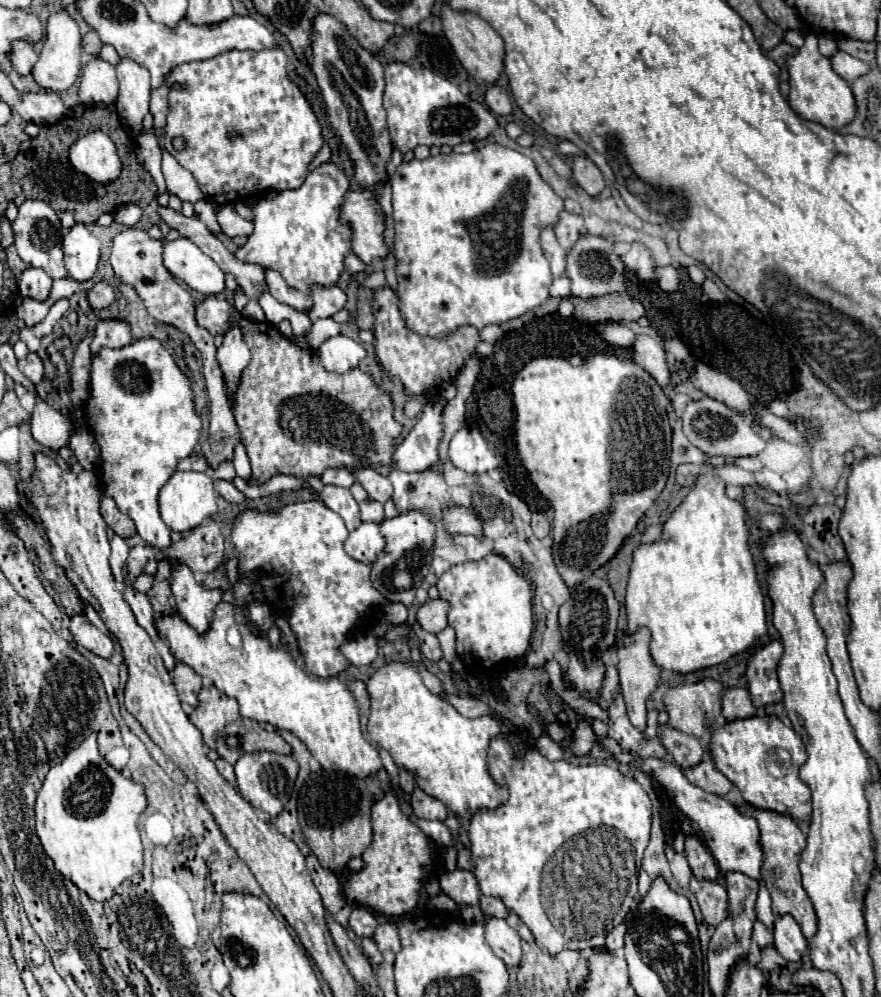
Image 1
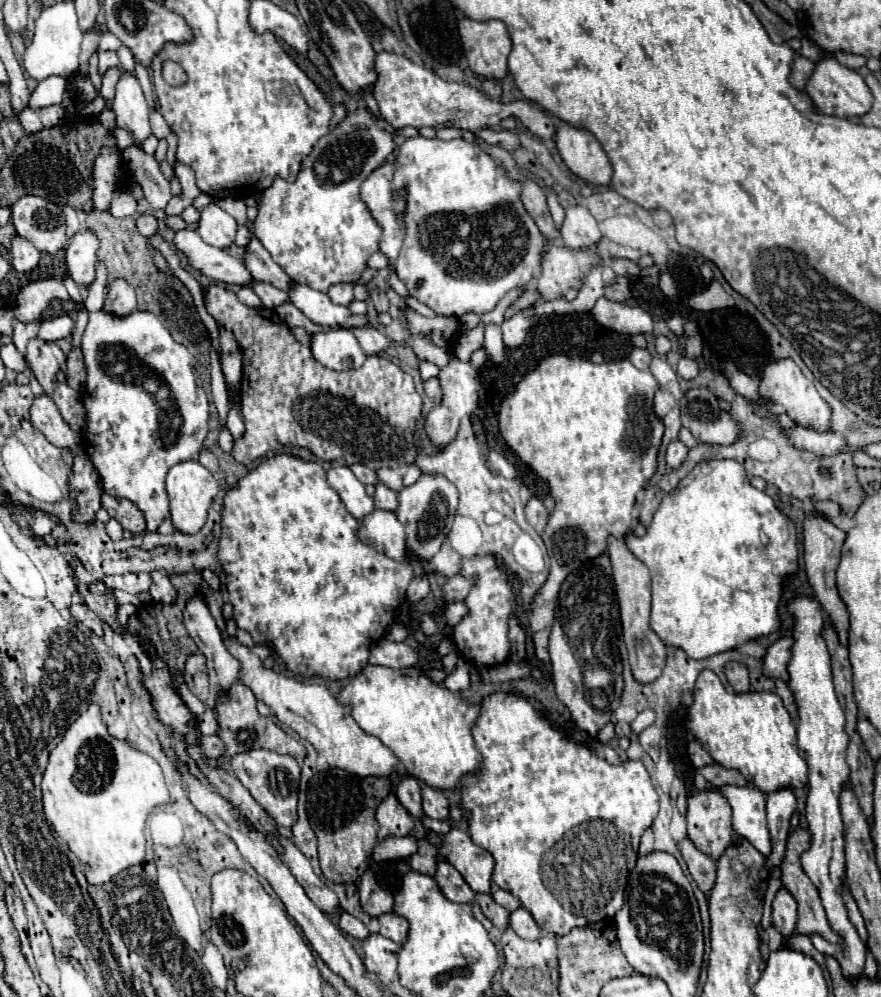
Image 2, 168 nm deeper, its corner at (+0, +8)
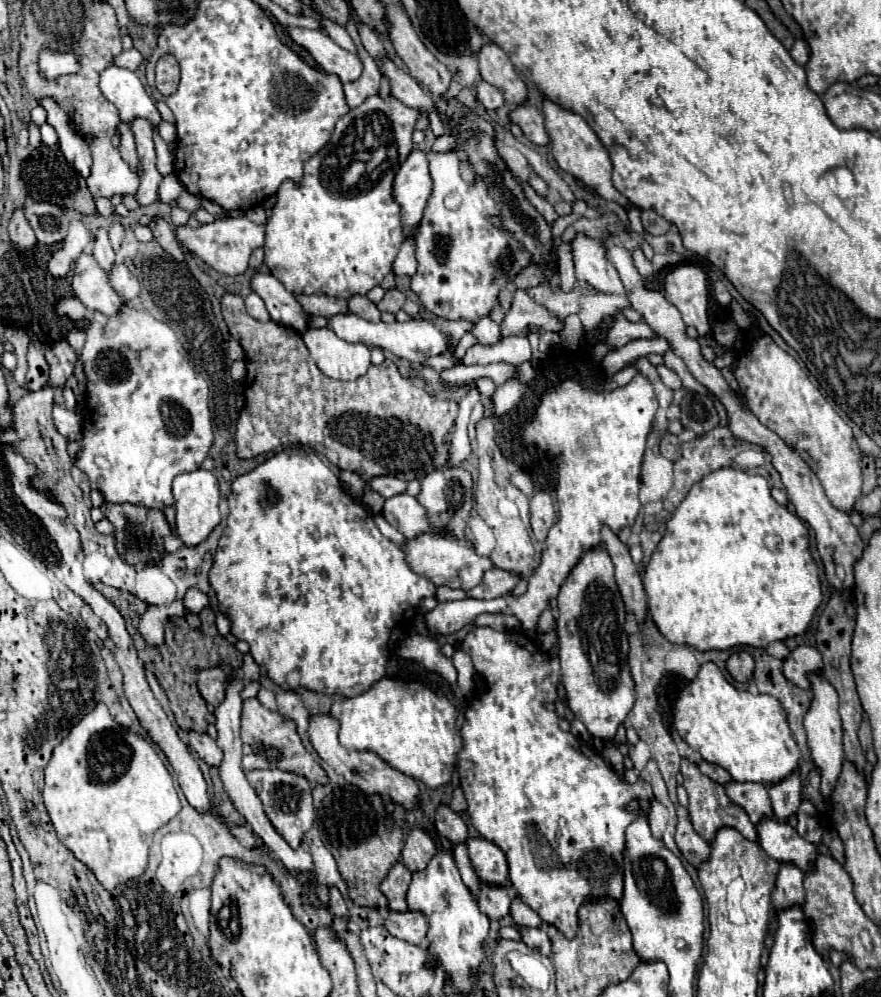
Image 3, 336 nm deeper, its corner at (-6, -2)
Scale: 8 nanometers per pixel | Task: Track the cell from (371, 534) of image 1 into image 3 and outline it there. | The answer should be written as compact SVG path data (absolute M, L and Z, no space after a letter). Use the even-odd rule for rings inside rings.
M423 534L423 538L415 538L415 542L407 540L407 546L403 546L403 552L407 554L409 566L417 572L435 582L435 586L451 586L451 588L463 588L471 590L477 584L483 582L483 574L493 566L491 558L479 556L473 548L463 546L457 540L449 540L437 534Z

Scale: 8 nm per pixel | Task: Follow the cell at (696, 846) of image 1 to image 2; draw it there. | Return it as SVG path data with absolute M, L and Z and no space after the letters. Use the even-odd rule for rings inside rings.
M691 788L687 800L687 832L697 850L711 860L719 860L733 844L731 808L717 790L697 792Z

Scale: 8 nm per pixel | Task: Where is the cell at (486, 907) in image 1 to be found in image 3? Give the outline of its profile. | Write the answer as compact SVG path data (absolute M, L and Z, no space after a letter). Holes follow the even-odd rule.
M515 898L511 904L511 918L517 926L529 926L529 928L541 928L543 920L535 910L531 910L523 900Z

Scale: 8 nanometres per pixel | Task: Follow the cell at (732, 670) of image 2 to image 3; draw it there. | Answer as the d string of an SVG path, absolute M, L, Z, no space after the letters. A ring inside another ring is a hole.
M747 652L731 654L729 660L727 660L727 670L739 682L749 680L753 676L753 658L751 658L751 654L747 654Z

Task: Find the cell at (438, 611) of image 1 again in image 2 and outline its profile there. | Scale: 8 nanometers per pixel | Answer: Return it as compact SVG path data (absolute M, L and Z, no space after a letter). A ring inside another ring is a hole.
M459 574L451 576L451 578L445 582L445 586L441 588L441 592L443 592L443 602L445 602L445 604L451 604L451 602L461 602L461 600L465 600L465 596L469 594L469 588L471 588L471 580L465 580L465 578L459 576Z

